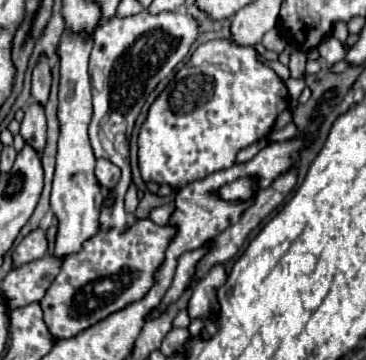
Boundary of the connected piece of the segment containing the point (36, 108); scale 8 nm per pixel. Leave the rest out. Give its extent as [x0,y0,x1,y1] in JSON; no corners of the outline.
[20,102,46,154]

